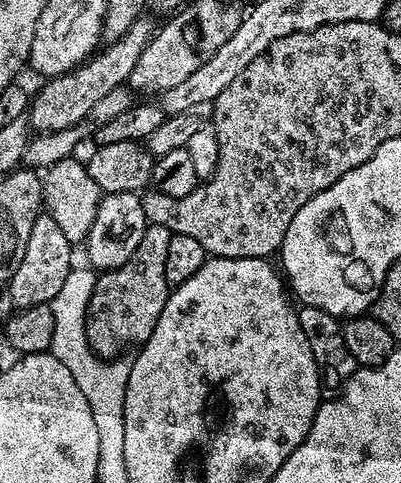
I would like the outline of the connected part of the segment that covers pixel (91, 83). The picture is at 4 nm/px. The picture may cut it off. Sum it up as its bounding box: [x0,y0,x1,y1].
[28,16,152,134]

